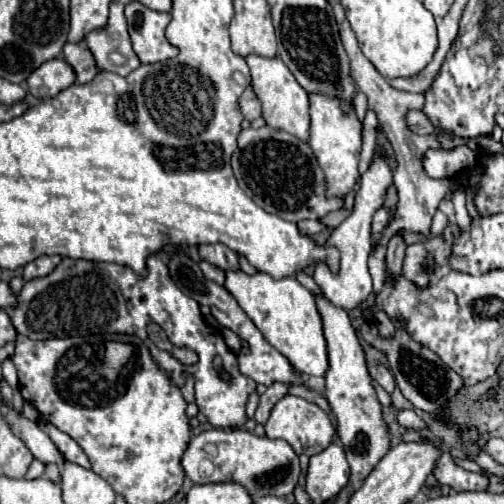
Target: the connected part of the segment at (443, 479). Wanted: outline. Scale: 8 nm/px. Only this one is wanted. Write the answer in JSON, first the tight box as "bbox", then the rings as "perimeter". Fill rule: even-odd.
{"bbox":[433,458,489,492],"perimeter":[[[453,458],[439,460],[433,476],[441,486],[451,486],[455,492],[483,492],[489,488],[489,474],[477,474],[461,468]]]}

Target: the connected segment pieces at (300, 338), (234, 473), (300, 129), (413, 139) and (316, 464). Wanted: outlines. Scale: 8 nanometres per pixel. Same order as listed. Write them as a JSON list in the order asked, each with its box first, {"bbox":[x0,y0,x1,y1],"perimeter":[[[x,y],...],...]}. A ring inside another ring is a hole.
[{"bbox":[225,272,329,376],"perimeter":[[[227,272],[225,288],[231,296],[239,302],[239,306],[247,312],[253,324],[263,332],[265,340],[277,348],[295,370],[311,376],[325,376],[329,370],[329,356],[327,356],[327,342],[323,336],[323,320],[315,304],[315,296],[297,282],[297,278],[271,278],[269,274],[257,272],[247,276],[245,272]]]},{"bbox":[183,430,301,498],"perimeter":[[[205,430],[199,436],[193,436],[189,448],[183,456],[183,470],[195,484],[207,482],[227,482],[235,480],[243,484],[253,498],[261,498],[267,494],[287,496],[295,490],[301,474],[299,456],[285,440],[269,440],[267,436],[259,438],[247,430]],[[209,460],[213,464],[213,472],[207,476],[207,468],[203,462]]]},{"bbox":[247,54,309,140],"perimeter":[[[249,54],[247,58],[249,70],[251,70],[251,86],[257,94],[257,98],[263,104],[263,118],[271,128],[279,128],[285,132],[291,132],[293,136],[299,136],[299,140],[309,140],[309,98],[307,92],[301,88],[301,84],[295,80],[295,76],[289,72],[289,68],[283,64],[279,56],[275,58],[263,58],[257,54]]]},{"bbox":[331,2,483,294],"perimeter":[[[339,2],[331,4],[333,10],[335,10],[335,18],[337,18],[337,24],[339,24],[339,34],[341,34],[341,42],[343,42],[343,48],[349,56],[349,62],[351,62],[351,78],[355,80],[355,84],[359,86],[361,92],[367,94],[369,98],[369,108],[373,108],[377,112],[377,118],[379,118],[379,126],[387,132],[387,138],[391,140],[393,148],[395,148],[395,154],[397,154],[397,170],[393,174],[393,184],[397,188],[397,208],[393,212],[393,218],[389,222],[389,226],[385,228],[383,232],[383,238],[381,242],[377,244],[377,248],[371,252],[369,256],[369,272],[371,272],[371,278],[373,278],[373,294],[379,294],[383,290],[383,284],[385,284],[385,260],[383,260],[383,252],[387,248],[387,242],[393,234],[401,232],[401,230],[407,230],[407,232],[415,232],[415,234],[421,234],[425,236],[425,240],[431,240],[431,218],[439,206],[439,202],[447,196],[447,192],[459,183],[463,179],[468,182],[468,178],[471,175],[483,173],[483,169],[480,166],[471,168],[456,179],[453,180],[433,180],[425,174],[423,170],[423,164],[421,164],[421,156],[429,150],[429,148],[439,148],[439,142],[435,136],[419,136],[415,132],[411,132],[405,124],[405,114],[407,110],[411,108],[423,108],[425,106],[425,96],[423,94],[413,94],[413,92],[403,92],[403,90],[395,90],[389,86],[389,82],[375,70],[375,66],[363,56],[357,40],[355,40],[355,34],[351,32],[351,26],[347,24],[347,18],[343,14],[343,8]]]},{"bbox":[307,442,349,502],"perimeter":[[[333,442],[323,452],[311,456],[307,470],[307,494],[315,502],[333,500],[349,480],[349,464],[343,446]]]}]

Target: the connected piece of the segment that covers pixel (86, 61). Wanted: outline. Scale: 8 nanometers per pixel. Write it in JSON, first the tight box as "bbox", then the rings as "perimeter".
{"bbox":[63,44,99,84],"perimeter":[[[65,44],[63,56],[73,66],[79,84],[87,84],[95,78],[95,74],[99,74],[99,66],[85,44]]]}

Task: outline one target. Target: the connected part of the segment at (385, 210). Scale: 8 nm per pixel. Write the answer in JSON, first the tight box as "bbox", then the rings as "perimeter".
{"bbox":[371,206,391,232],"perimeter":[[[381,206],[381,208],[375,212],[375,216],[373,216],[371,230],[373,230],[373,232],[381,232],[381,230],[387,226],[389,218],[391,218],[391,210],[389,210],[389,206]]]}

